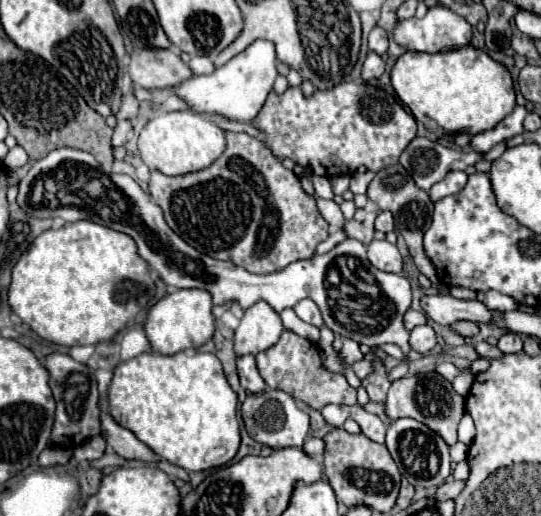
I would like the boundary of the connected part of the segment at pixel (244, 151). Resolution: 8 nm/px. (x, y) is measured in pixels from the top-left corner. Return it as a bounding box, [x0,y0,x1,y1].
[149,132,329,274]

